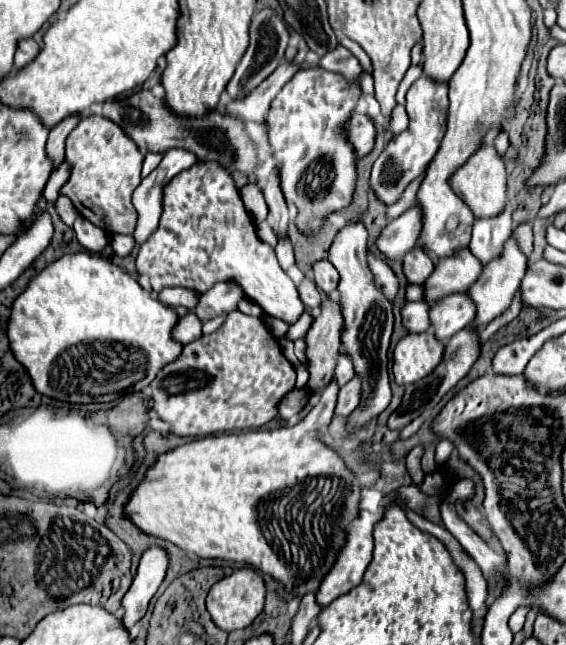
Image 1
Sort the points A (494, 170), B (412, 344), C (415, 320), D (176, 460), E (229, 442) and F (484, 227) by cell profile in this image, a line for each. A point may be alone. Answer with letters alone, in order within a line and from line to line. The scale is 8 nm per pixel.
A
B
C
D E
F

